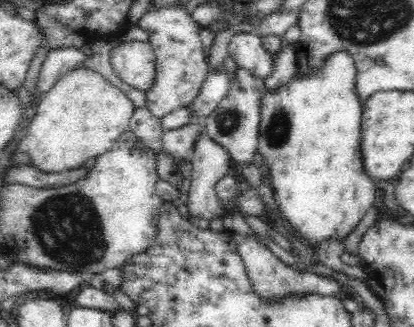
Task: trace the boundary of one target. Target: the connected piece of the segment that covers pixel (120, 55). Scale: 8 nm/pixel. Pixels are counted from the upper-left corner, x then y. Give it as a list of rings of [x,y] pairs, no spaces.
[[[122,42],[110,51],[110,62],[124,84],[140,92],[148,92],[155,83],[155,54],[148,42]]]

